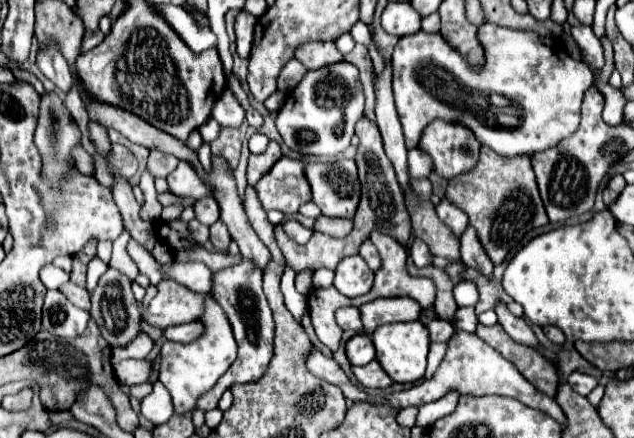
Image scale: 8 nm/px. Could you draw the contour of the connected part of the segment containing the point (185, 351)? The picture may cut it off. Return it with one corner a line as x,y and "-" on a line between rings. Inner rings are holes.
206,293
204,297
204,315
200,317
200,323
204,325
204,333
198,339
190,343
164,343
160,351
160,383
170,391
176,413
190,411
194,407
194,401
202,393
210,391
218,377
222,377
236,359
238,347
232,335
230,321
212,293

